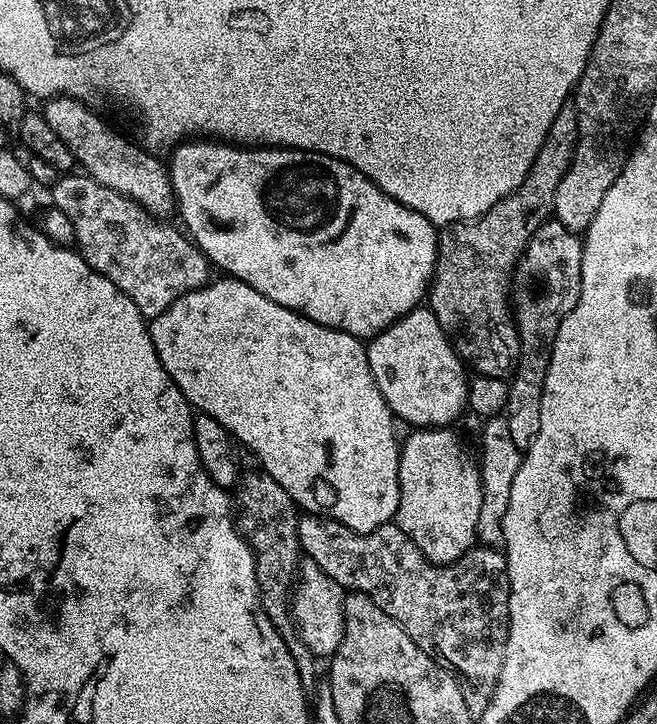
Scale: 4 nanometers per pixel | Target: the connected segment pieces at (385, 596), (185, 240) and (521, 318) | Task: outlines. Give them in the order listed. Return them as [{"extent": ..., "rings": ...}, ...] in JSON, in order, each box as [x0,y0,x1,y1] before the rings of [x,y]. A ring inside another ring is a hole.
[{"extent":[300,514,510,693],"rings":[[[304,514],[300,516],[300,550],[307,559],[316,563],[323,572],[330,574],[330,578],[334,578],[334,582],[338,582],[341,588],[348,592],[361,592],[366,594],[374,601],[379,608],[386,614],[390,614],[390,618],[397,620],[406,630],[406,634],[410,634],[410,638],[420,647],[426,655],[432,657],[433,660],[444,665],[445,668],[451,670],[462,681],[465,689],[473,688],[476,692],[491,693],[498,682],[498,676],[502,674],[502,664],[504,655],[506,654],[506,644],[508,642],[508,603],[510,602],[510,582],[508,581],[508,558],[503,551],[497,550],[492,546],[474,546],[466,554],[462,554],[462,558],[458,558],[452,564],[434,565],[425,558],[422,550],[418,550],[418,546],[414,546],[414,542],[405,532],[400,529],[395,522],[384,524],[380,528],[376,528],[373,532],[355,532],[350,530],[342,522],[331,520],[328,516],[313,516]]]},{"extent":[50,174,210,318],"rings":[[[64,174],[57,179],[50,189],[51,203],[74,226],[74,244],[81,256],[98,274],[110,278],[126,298],[138,306],[145,318],[151,318],[165,312],[179,296],[202,288],[209,283],[208,268],[210,261],[191,239],[179,227],[171,228],[170,223],[157,216],[152,216],[136,201],[123,197],[109,187],[99,185],[85,174]]]},{"extent":[503,218,584,450],"rings":[[[550,218],[545,224],[538,226],[538,230],[530,238],[526,250],[520,255],[515,272],[510,277],[510,307],[520,339],[520,357],[516,363],[516,370],[510,377],[508,401],[503,415],[508,417],[510,439],[514,441],[514,446],[518,446],[521,450],[527,450],[542,426],[542,394],[552,357],[552,347],[558,338],[558,330],[562,326],[562,322],[568,317],[570,310],[574,310],[574,306],[578,306],[578,298],[582,290],[583,253],[584,245],[581,237],[577,233],[566,230],[566,226],[562,226],[562,222]]]}]

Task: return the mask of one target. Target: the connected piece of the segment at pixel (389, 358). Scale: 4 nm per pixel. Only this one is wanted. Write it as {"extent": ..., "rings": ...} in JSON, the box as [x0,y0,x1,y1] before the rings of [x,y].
{"extent":[366,306,469,429],"rings":[[[421,306],[406,313],[400,320],[395,320],[386,330],[371,337],[366,344],[370,370],[374,374],[374,382],[378,382],[378,390],[382,390],[382,398],[386,398],[388,409],[397,421],[405,420],[413,429],[446,428],[456,423],[465,415],[468,407],[469,373],[461,360],[452,341],[442,330],[438,318],[434,318],[431,308]]]}

